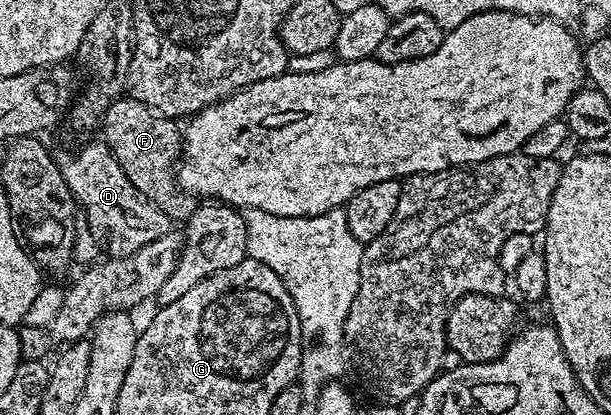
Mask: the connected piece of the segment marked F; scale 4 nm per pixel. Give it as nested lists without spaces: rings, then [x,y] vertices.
[[[121,96],[106,108],[103,130],[102,141],[108,145],[108,151],[116,157],[118,164],[122,164],[122,172],[126,172],[130,184],[134,184],[142,196],[151,198],[152,203],[173,220],[186,220],[194,213],[197,199],[180,189],[174,169],[182,154],[182,130],[177,119],[166,118],[131,96]]]

